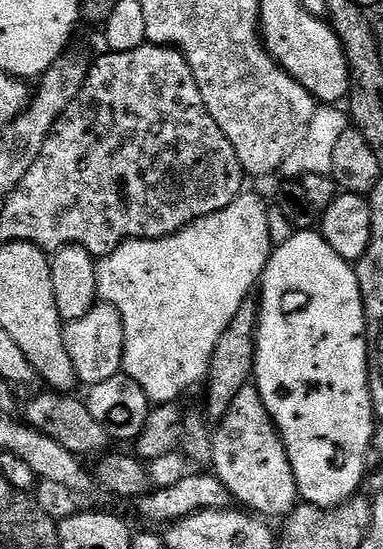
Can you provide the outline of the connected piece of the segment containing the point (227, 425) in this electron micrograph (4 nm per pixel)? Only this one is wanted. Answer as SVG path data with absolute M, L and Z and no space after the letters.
M253 384L241 388L233 404L229 404L222 418L218 419L213 430L211 466L232 499L253 515L282 520L300 501L297 480L283 438L269 416L269 408L265 408L265 400L261 400L261 392Z

